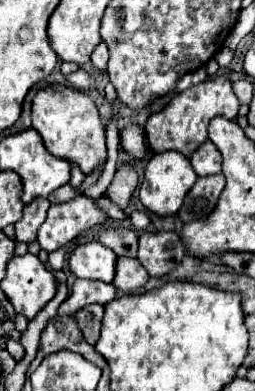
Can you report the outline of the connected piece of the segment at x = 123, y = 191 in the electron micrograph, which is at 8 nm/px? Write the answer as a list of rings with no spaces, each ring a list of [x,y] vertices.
[[[124,166],[122,170],[116,172],[112,184],[106,190],[106,196],[112,202],[116,202],[120,208],[126,208],[128,200],[130,200],[130,196],[132,196],[132,192],[134,192],[136,186],[138,186],[136,168],[134,166]]]

